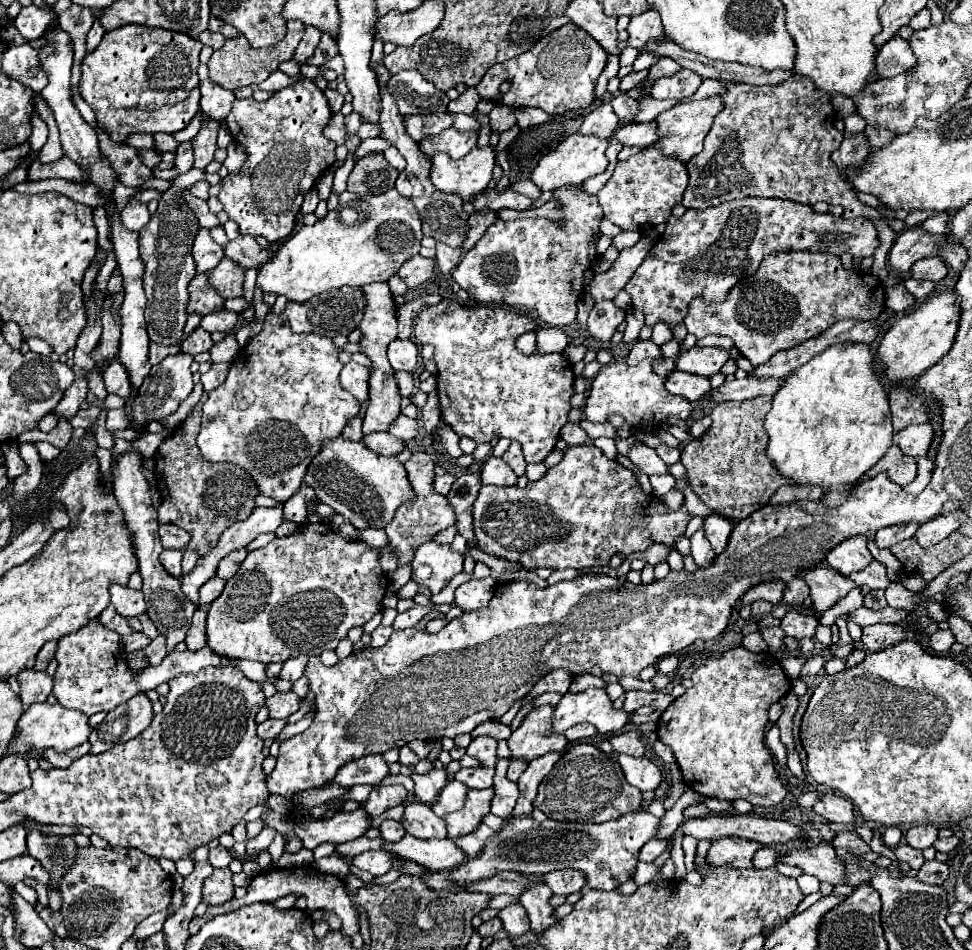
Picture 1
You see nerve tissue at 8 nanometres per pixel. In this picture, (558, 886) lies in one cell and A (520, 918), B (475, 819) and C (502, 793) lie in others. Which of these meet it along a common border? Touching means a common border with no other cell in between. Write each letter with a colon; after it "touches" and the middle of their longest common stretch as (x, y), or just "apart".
A: apart
B: apart
C: apart

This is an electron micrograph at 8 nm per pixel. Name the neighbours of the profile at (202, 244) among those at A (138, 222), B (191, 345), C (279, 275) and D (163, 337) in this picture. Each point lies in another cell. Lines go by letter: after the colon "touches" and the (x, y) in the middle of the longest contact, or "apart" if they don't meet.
A: apart
B: apart
C: apart
D: touches (191, 252)

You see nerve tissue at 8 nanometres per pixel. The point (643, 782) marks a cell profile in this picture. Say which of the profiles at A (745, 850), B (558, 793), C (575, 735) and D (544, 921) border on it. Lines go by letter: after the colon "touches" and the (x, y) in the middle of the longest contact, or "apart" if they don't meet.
A: apart
B: touches (625, 777)
C: apart
D: apart

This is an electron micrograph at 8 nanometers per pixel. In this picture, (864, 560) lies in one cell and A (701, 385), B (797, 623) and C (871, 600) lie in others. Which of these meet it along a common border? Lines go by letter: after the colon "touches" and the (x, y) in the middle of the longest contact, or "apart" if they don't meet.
A: apart
B: apart
C: apart

